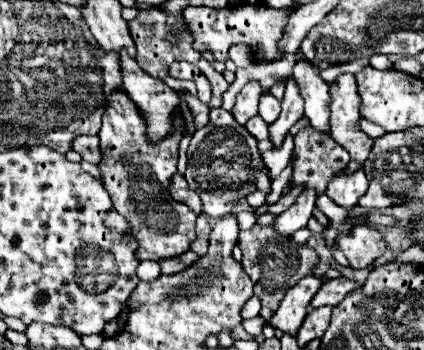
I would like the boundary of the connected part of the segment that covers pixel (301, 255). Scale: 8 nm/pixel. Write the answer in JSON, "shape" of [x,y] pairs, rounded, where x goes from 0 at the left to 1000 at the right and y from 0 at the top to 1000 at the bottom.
{"shape":[[[594,646],[561,674],[561,697],[571,714],[571,760],[599,806],[599,840],[618,863],[613,903],[637,920],[675,829],[693,817],[712,789],[722,789],[722,777],[736,777],[736,766],[750,754],[750,726],[726,703],[698,703],[684,680],[646,674],[646,663],[637,663],[637,646]]]}

